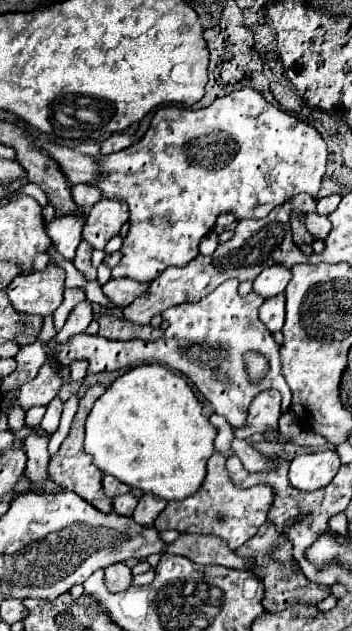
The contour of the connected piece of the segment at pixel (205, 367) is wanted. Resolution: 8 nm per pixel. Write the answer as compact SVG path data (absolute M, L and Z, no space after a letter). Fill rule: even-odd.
M231 279L219 285L213 293L209 293L197 303L183 303L163 311L163 317L169 321L169 327L163 331L161 339L107 341L99 335L81 333L71 337L65 345L59 345L55 353L63 367L69 367L75 359L87 359L89 373L121 371L153 361L169 365L171 369L187 375L195 383L195 387L213 405L217 415L223 415L231 427L241 427L245 423L249 407L251 393L249 389L255 389L255 385L287 385L287 383L281 375L279 345L275 343L271 331L267 331L267 327L263 327L263 323L257 317L257 311L265 299L253 291L241 297L237 287L239 281ZM249 351L257 351L269 361L269 371L257 383L253 383L245 371L243 355Z

